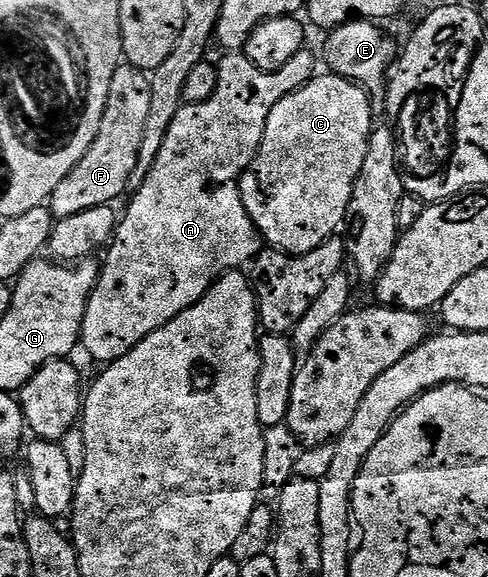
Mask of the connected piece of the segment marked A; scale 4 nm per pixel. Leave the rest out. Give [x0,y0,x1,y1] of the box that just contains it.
[80,49,317,365]

